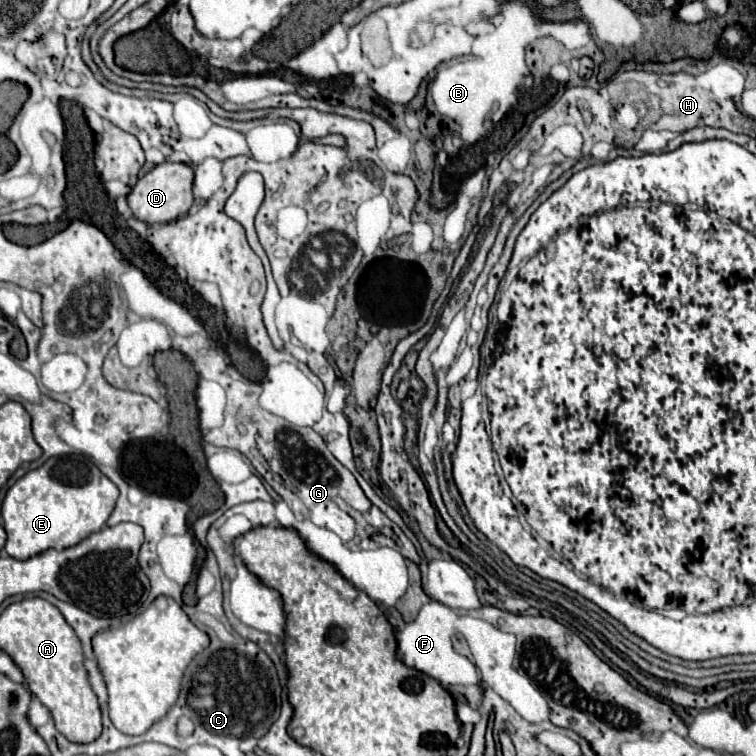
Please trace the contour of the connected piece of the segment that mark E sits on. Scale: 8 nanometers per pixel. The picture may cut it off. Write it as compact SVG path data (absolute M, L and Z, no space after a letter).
M71 454L71 456L57 456L49 458L43 466L27 472L23 478L19 478L5 494L3 506L1 506L1 516L3 516L3 528L7 532L7 542L5 542L5 552L11 558L17 560L27 560L31 556L37 556L49 548L53 550L67 550L81 540L85 540L89 534L99 532L109 514L115 508L115 502L119 498L117 486L83 454Z

